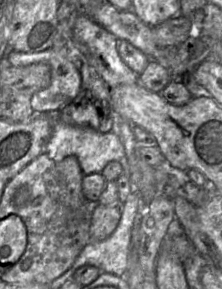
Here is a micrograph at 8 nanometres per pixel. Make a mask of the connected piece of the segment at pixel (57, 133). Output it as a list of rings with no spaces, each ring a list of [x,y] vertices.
[[[59,111],[34,114],[47,114],[52,119],[52,134],[44,150],[44,153],[52,160],[61,161],[68,156],[76,156],[84,175],[101,173],[109,162],[118,161],[122,165],[122,174],[130,177],[129,164],[123,143],[112,131],[101,133],[91,127],[67,124],[59,118]]]

